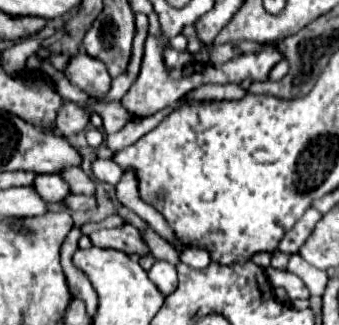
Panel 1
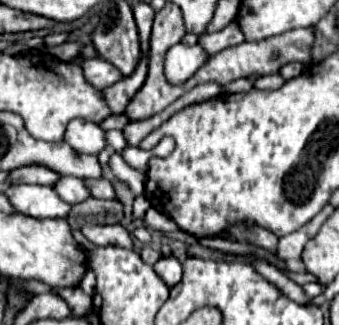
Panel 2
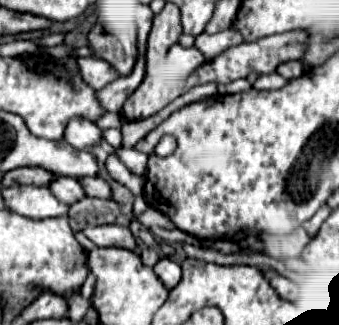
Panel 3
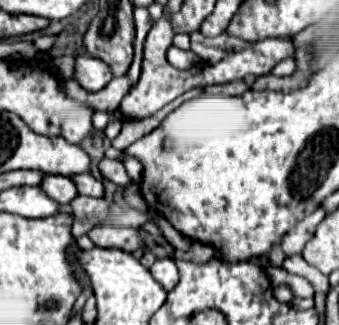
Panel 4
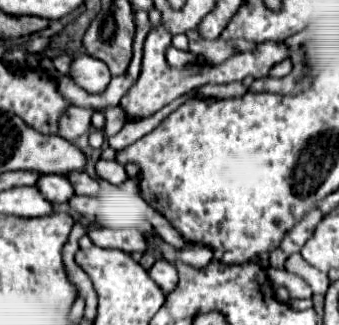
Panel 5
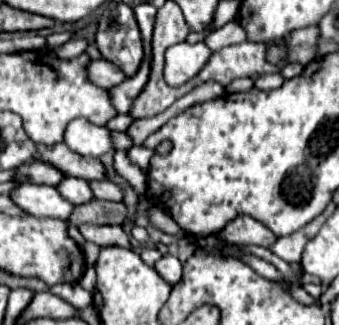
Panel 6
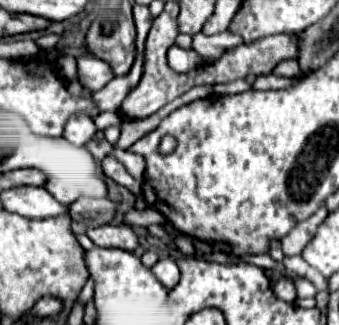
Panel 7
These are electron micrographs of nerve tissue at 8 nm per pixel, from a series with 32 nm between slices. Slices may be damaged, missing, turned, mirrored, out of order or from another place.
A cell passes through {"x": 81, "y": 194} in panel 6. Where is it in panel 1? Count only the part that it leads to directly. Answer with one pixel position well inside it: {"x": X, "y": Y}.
{"x": 54, "y": 189}

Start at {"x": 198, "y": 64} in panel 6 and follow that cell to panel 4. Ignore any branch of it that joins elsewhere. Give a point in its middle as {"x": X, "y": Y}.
{"x": 183, "y": 61}

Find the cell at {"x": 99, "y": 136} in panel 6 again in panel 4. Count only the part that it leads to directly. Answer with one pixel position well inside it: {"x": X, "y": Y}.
{"x": 79, "y": 126}

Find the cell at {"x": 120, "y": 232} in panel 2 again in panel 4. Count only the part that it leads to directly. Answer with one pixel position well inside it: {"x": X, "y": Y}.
{"x": 108, "y": 236}

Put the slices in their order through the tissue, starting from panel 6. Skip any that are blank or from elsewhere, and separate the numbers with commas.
6, 2, 3, 7, 4, 5, 1

